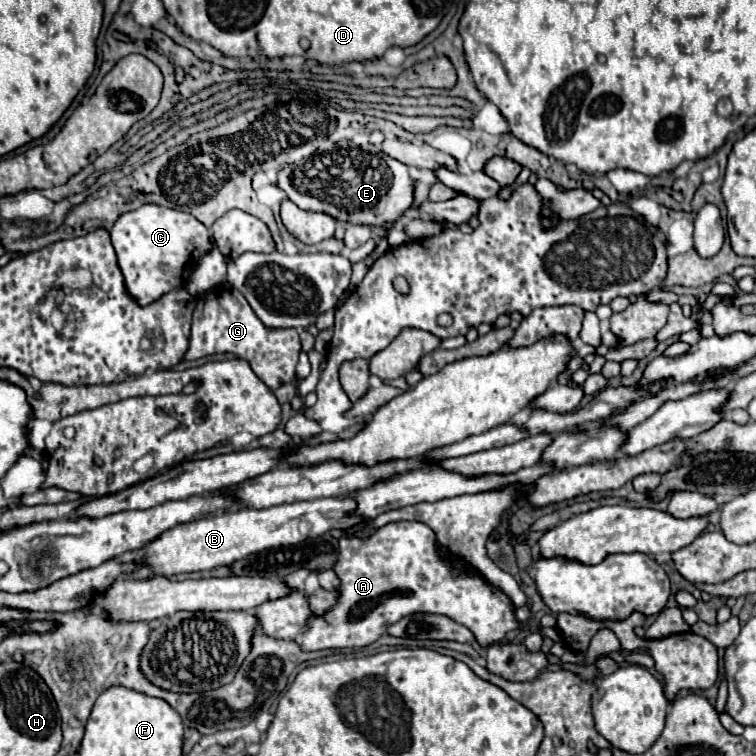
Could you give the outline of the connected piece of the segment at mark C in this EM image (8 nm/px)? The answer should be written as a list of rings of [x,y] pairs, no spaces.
[[[144,204],[138,210],[124,212],[114,222],[112,230],[112,244],[118,254],[120,270],[126,278],[128,292],[140,302],[148,304],[160,298],[174,288],[174,278],[178,278],[178,286],[182,286],[188,264],[196,266],[196,262],[210,250],[210,232],[208,228],[198,222],[192,214],[178,212],[172,208]]]

